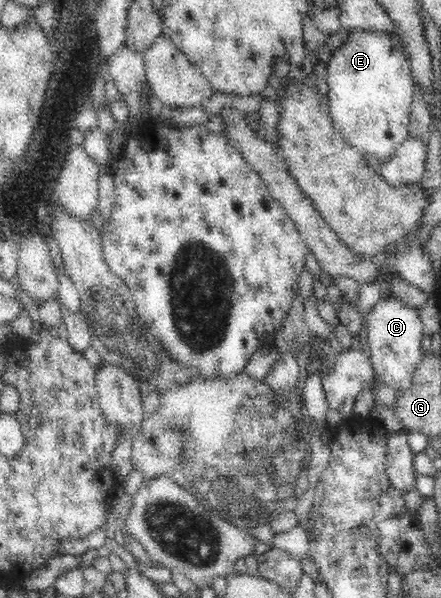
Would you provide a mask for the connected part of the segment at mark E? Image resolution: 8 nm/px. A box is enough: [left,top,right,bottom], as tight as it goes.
[326,31,414,164]

